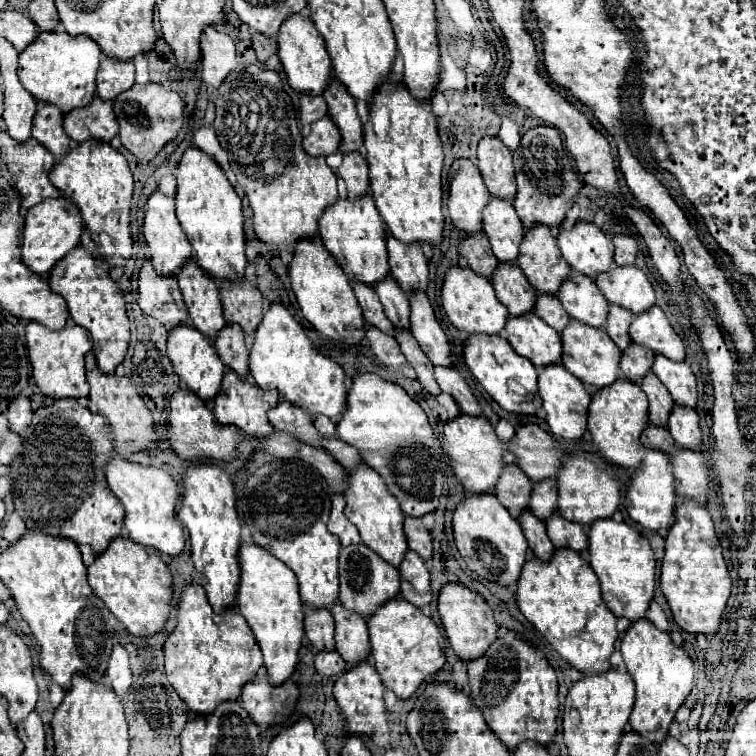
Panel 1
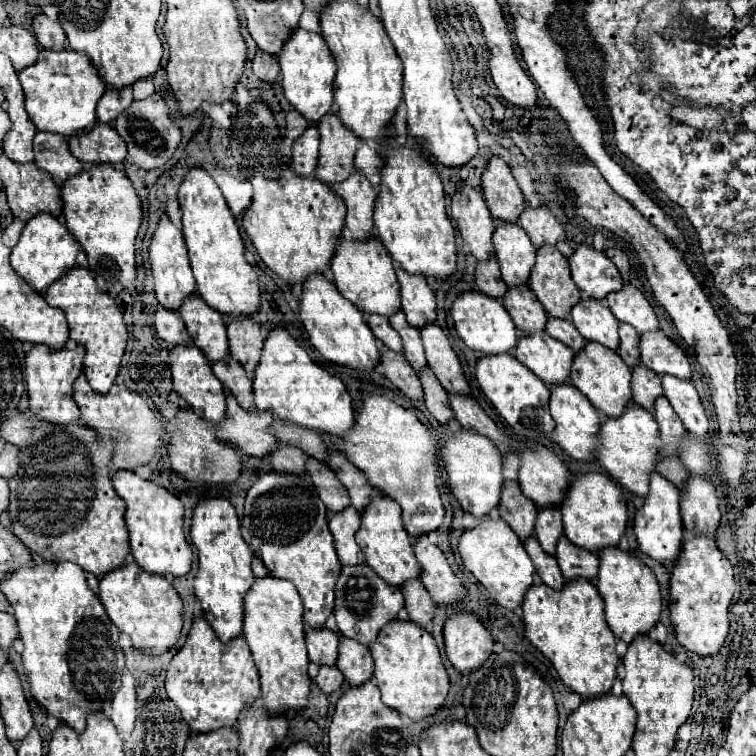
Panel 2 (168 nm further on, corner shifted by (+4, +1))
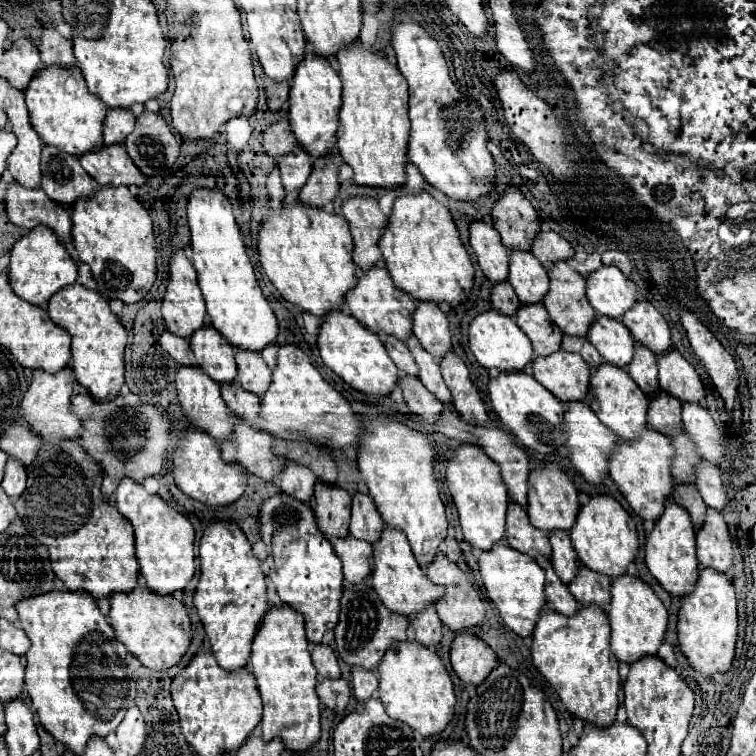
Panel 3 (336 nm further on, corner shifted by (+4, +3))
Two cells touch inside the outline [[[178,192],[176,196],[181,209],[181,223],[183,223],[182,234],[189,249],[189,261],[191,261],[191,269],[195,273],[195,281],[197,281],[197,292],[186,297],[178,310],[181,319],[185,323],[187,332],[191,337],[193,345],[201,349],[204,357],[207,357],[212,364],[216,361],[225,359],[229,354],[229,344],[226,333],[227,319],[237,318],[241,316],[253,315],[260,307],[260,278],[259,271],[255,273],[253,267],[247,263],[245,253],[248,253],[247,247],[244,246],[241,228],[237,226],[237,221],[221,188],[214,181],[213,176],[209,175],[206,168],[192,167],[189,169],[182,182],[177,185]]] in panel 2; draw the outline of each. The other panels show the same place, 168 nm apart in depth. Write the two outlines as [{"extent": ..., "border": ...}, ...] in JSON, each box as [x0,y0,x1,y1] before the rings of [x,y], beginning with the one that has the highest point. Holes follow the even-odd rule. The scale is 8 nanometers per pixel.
[{"extent":[176,167,260,319],"border":[[[192,167],[184,174],[177,189],[176,196],[183,215],[182,234],[197,281],[196,293],[227,319],[253,315],[260,307],[259,271],[255,273],[245,259],[248,250],[240,234],[241,228],[237,226],[221,188],[205,167]]]},{"extent":[178,293,230,364],"border":[[[199,293],[186,297],[178,313],[193,345],[201,349],[207,360],[215,364],[230,356],[226,333],[227,317],[209,307]]]}]

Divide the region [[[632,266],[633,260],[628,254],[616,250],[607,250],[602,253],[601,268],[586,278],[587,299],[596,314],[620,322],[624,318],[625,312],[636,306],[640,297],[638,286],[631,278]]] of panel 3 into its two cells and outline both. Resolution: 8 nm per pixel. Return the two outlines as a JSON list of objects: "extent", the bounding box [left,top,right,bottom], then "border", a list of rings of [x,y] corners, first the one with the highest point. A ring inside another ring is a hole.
[{"extent":[602,250,633,278],"border":[[[607,250],[602,253],[602,266],[615,266],[623,274],[630,278],[632,276],[633,260],[628,254],[616,250]]]},{"extent":[586,266,639,322],"border":[[[601,266],[586,278],[586,295],[596,314],[620,322],[639,300],[638,286],[615,266]]]}]

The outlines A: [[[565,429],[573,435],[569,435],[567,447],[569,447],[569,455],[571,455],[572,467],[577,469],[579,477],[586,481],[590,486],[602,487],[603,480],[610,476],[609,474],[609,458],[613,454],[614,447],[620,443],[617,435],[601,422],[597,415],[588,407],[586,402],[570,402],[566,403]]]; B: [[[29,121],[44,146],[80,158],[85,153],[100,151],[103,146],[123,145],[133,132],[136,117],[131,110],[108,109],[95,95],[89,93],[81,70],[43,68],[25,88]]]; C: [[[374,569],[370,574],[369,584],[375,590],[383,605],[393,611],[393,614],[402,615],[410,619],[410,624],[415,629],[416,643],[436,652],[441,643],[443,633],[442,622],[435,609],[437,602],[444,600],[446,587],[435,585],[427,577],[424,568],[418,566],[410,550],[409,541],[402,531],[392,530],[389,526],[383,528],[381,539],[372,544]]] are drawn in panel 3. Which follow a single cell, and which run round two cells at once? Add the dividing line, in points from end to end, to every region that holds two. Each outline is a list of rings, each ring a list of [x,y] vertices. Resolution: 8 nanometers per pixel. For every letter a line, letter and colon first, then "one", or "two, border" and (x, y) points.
A: one
B: two, border (108, 109), (103, 121), (104, 145)
C: two, border (434, 606), (430, 605), (410, 619)

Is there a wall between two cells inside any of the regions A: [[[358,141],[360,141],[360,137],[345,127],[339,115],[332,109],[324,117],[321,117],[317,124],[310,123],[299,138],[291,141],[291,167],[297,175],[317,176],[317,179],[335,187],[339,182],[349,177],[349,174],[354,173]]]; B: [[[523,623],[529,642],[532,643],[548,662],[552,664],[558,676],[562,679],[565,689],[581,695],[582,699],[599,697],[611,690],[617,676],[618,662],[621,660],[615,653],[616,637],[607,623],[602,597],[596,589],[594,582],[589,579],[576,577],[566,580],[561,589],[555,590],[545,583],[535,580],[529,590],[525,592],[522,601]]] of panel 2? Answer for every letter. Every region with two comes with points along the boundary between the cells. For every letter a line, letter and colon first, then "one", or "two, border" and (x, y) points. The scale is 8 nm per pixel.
A: two, border (317, 124), (319, 149), (314, 175)
B: one

